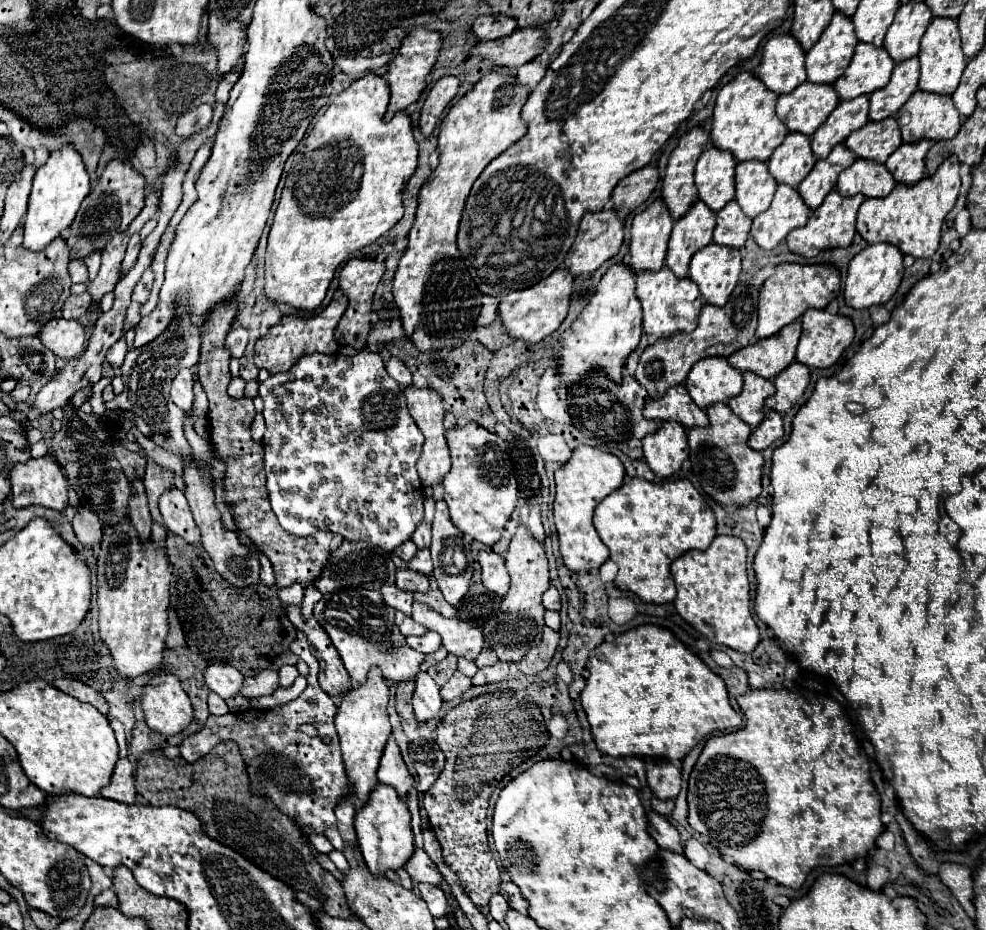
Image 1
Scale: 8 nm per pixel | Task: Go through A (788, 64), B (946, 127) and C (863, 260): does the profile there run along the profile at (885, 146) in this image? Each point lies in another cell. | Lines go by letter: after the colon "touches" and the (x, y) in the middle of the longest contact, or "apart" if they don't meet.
A: apart
B: touches (899, 129)
C: apart

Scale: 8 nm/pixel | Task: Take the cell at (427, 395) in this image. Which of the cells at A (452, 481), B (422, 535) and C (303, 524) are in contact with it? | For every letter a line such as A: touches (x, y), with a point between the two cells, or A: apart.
A: touches (449, 455)
B: apart
C: touches (420, 432)

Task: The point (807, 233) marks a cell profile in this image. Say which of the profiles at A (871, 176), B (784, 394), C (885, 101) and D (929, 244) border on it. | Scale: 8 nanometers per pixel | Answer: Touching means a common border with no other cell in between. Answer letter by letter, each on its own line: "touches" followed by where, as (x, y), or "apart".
A: touches (850, 197)
B: apart
C: apart
D: touches (856, 214)

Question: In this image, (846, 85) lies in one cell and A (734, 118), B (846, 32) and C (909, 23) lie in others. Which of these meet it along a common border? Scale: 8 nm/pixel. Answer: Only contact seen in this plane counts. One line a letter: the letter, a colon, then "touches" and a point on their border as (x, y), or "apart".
A: apart
B: touches (848, 64)
C: touches (888, 54)

